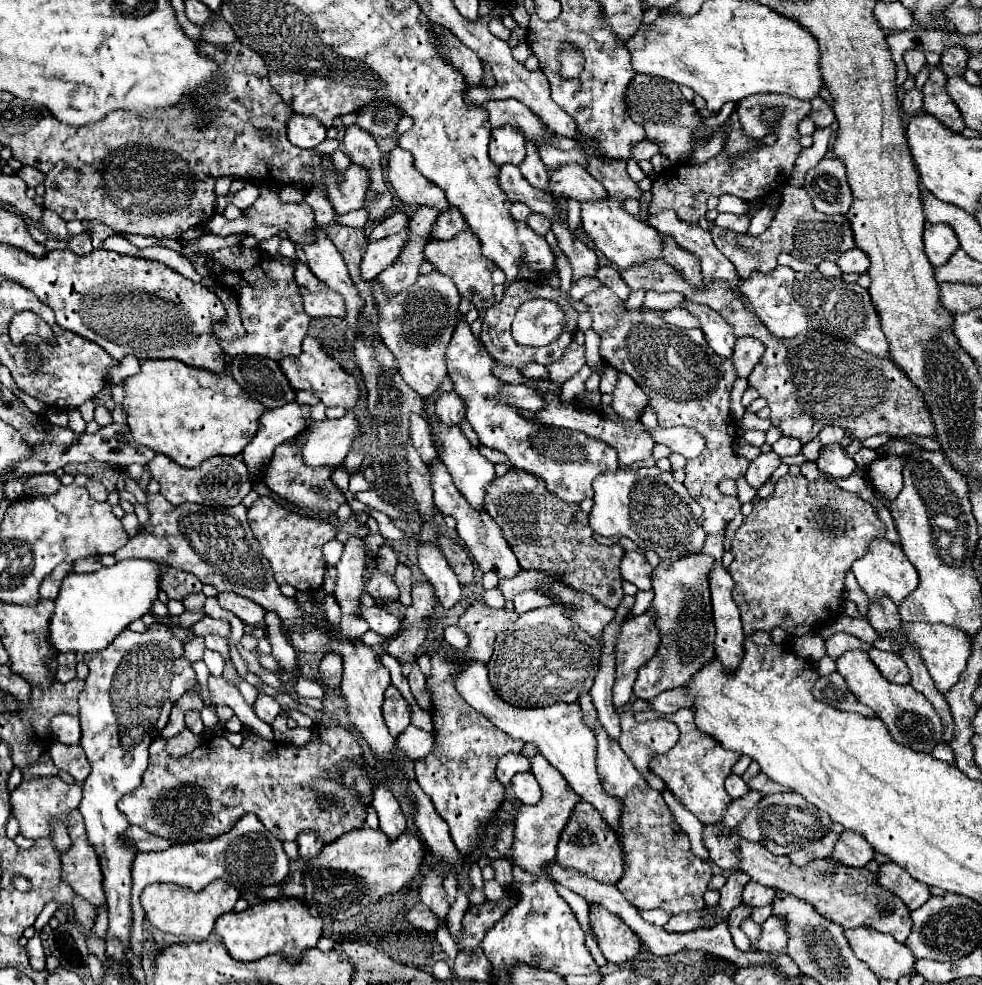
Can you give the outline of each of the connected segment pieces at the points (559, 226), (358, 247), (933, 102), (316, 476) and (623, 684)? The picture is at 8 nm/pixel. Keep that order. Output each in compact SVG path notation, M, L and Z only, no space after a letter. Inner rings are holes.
M555 197L555 201L561 205L561 213L563 213L563 221L555 221L553 223L553 233L557 237L557 245L559 249L567 255L571 269L573 269L573 283L577 283L583 277L597 277L599 271L599 259L597 253L593 249L589 249L583 241L575 239L565 223L567 217L567 199L565 197Z
M327 225L325 227L327 237L331 237L333 245L339 249L339 253L343 255L351 279L355 283L355 287L359 289L359 295L365 299L365 317L377 325L377 309L371 297L371 283L363 281L359 277L359 261L365 253L367 247L367 237L365 237L365 229L363 227L345 227L345 225Z
M927 65L927 69L929 69L929 79L923 87L925 113L937 117L951 131L961 133L965 127L965 121L961 117L959 107L953 103L953 99L947 93L947 75L939 65Z
M297 437L293 439L287 439L283 441L281 445L275 447L275 453L273 457L269 459L269 463L265 463L261 467L261 475L259 479L273 491L277 493L281 499L317 515L317 517L329 517L333 515L341 503L345 503L345 495L343 491L331 481L331 475L335 471L335 467L331 465L323 465L323 467L309 467L305 461L303 461L303 455L301 455L301 447L295 443Z
M653 613L635 615L623 625L615 643L615 685L613 685L613 705L617 709L625 707L633 695L633 683L637 679L639 667L653 657L659 633L651 623Z

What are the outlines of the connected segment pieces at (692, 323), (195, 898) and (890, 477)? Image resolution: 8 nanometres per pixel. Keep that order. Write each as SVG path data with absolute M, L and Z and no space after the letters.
M671 309L671 311L665 311L663 313L663 321L669 323L669 325L675 325L675 327L683 327L683 329L689 329L689 327L699 327L699 321L691 319L689 313L685 309Z
M213 881L207 889L199 893L191 893L189 889L171 885L171 883L153 883L147 885L141 893L141 905L145 909L147 919L163 933L171 933L177 937L187 937L193 941L205 941L215 925L215 919L223 913L231 913L239 893L235 887L227 885L225 881Z
M887 455L887 457L877 457L869 469L867 477L877 493L883 493L883 499L895 501L903 487L903 467L907 459L899 455Z

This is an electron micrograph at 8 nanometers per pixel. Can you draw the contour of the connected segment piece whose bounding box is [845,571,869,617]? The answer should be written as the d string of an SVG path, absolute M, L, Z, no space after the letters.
M849 571L847 577L845 577L845 591L847 591L847 599L851 599L851 601L859 607L861 615L865 617L867 607L869 607L869 599L867 599L867 593L859 587L859 583L857 583L857 579L855 579L855 575L853 575L853 571Z

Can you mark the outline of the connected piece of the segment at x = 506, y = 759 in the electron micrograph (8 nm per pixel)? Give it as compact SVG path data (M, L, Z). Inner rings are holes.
M503 755L497 763L497 779L503 783L503 785L509 785L513 775L515 773L521 773L521 771L529 771L531 769L531 763L529 759L525 759L523 755Z

